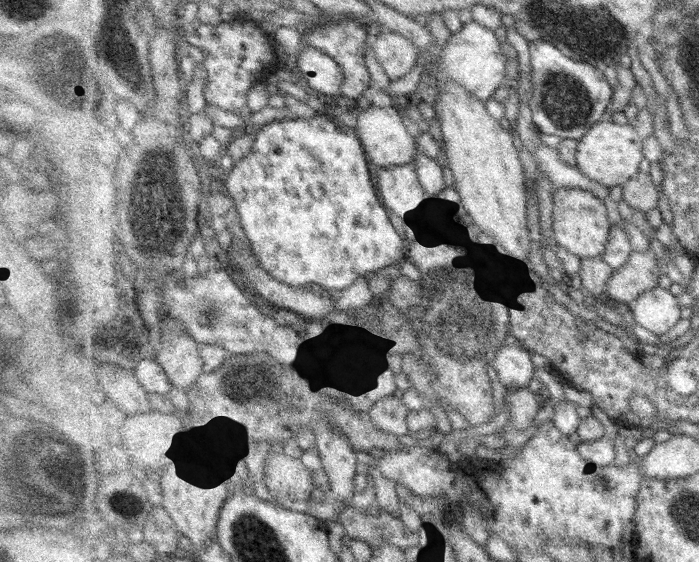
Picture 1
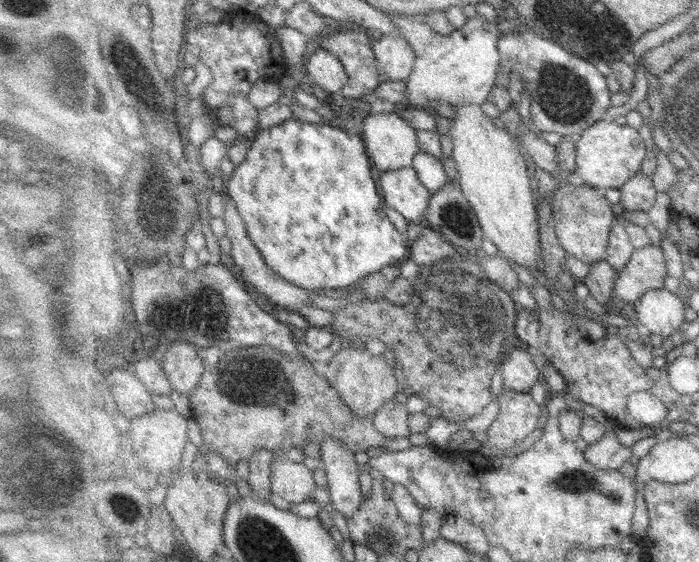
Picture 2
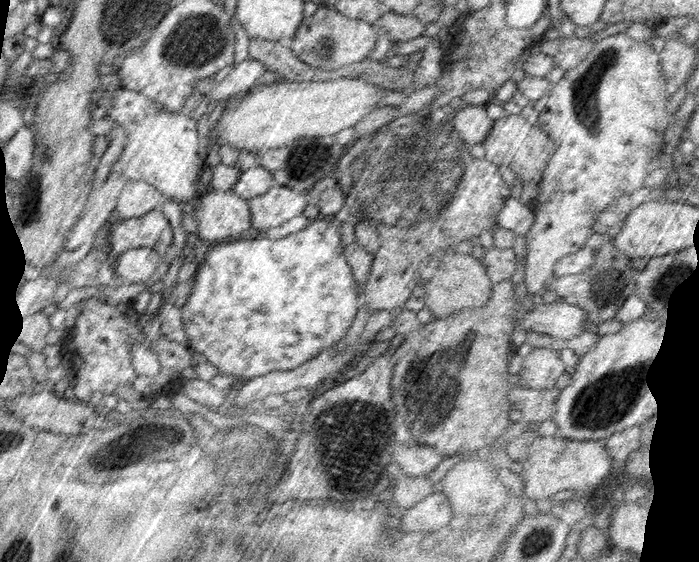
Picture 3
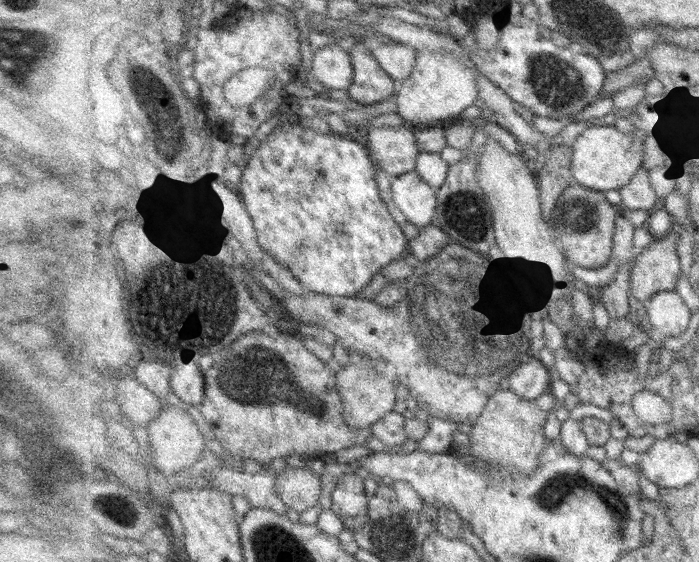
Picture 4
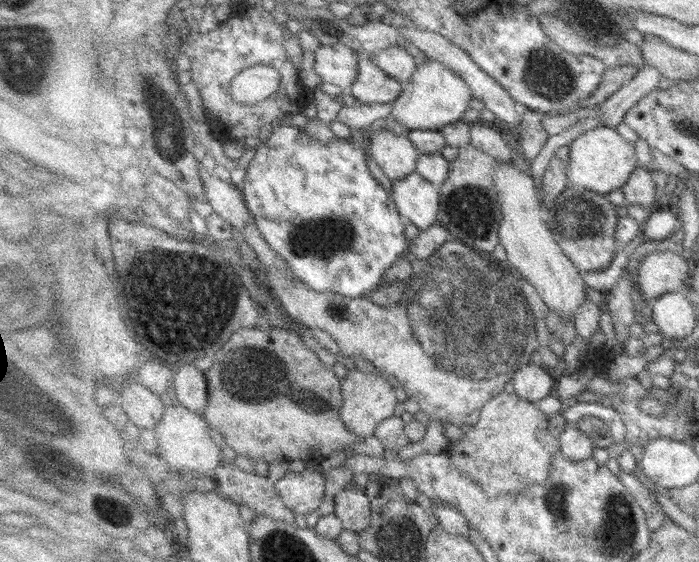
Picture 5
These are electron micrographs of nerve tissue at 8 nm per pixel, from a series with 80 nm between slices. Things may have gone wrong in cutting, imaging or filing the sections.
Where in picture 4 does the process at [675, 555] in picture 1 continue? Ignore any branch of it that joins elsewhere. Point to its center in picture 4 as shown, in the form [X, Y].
[697, 514]

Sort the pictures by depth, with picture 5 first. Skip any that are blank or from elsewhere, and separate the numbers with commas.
5, 4, 3, 2, 1

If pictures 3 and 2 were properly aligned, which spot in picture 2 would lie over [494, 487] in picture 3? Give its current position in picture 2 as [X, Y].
[171, 458]

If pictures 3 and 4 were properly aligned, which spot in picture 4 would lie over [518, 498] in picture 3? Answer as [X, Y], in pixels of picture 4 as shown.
[164, 483]

